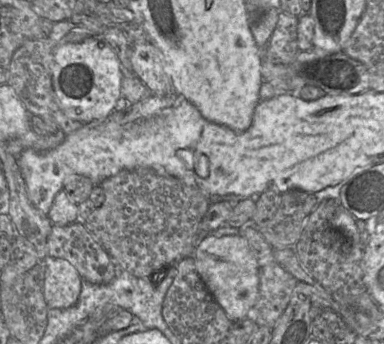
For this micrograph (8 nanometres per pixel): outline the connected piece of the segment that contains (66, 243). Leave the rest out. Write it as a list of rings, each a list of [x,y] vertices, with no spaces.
[[[78,220],[65,226],[53,225],[48,237],[48,256],[64,259],[69,262],[79,273],[83,280],[93,284],[108,284],[118,272],[117,265],[87,230],[83,221]]]

